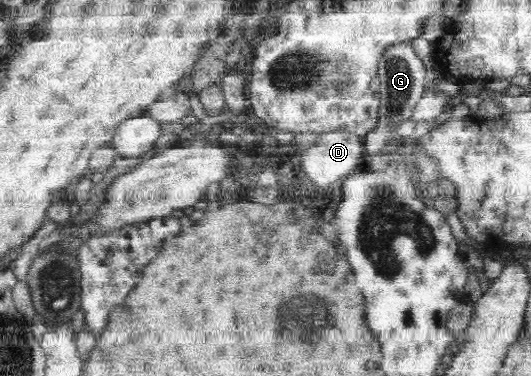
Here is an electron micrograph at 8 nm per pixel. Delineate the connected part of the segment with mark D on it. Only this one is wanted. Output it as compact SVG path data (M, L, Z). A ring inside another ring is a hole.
M339 129L322 133L314 145L300 152L303 154L302 170L317 186L329 186L331 182L349 177L364 168L364 144L362 137Z

